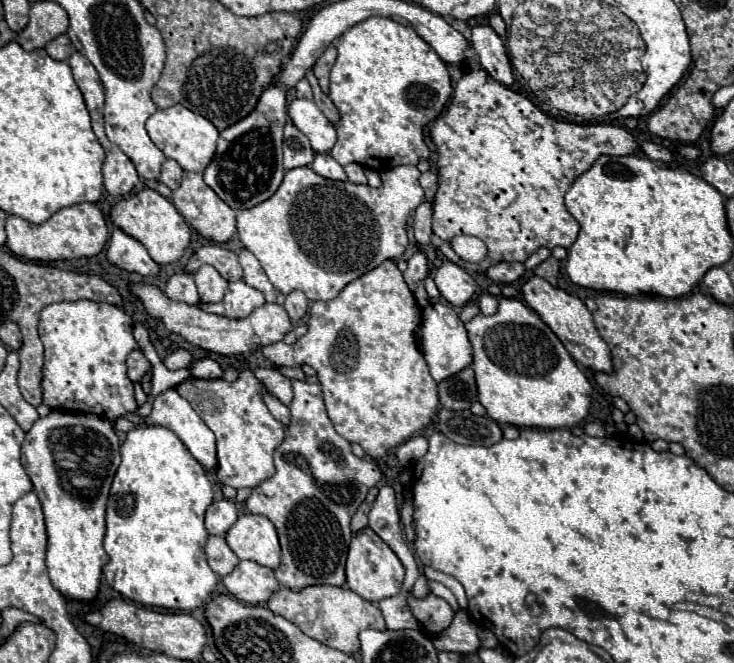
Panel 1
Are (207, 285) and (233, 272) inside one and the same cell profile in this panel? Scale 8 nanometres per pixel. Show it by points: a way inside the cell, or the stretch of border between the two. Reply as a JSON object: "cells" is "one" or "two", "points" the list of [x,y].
{"cells":"two","points":[[193,274],[203,264],[208,264],[212,265],[229,282]]}

